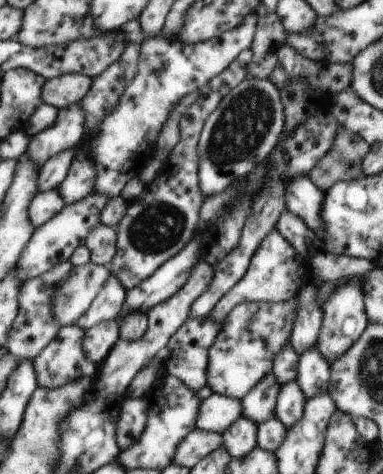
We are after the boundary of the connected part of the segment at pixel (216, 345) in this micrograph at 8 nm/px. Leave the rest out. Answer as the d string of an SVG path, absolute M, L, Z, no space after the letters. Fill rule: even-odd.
M297 298L275 304L245 302L235 306L222 323L207 358L207 386L213 393L241 399L263 376L272 372L275 354L290 342L297 316Z

